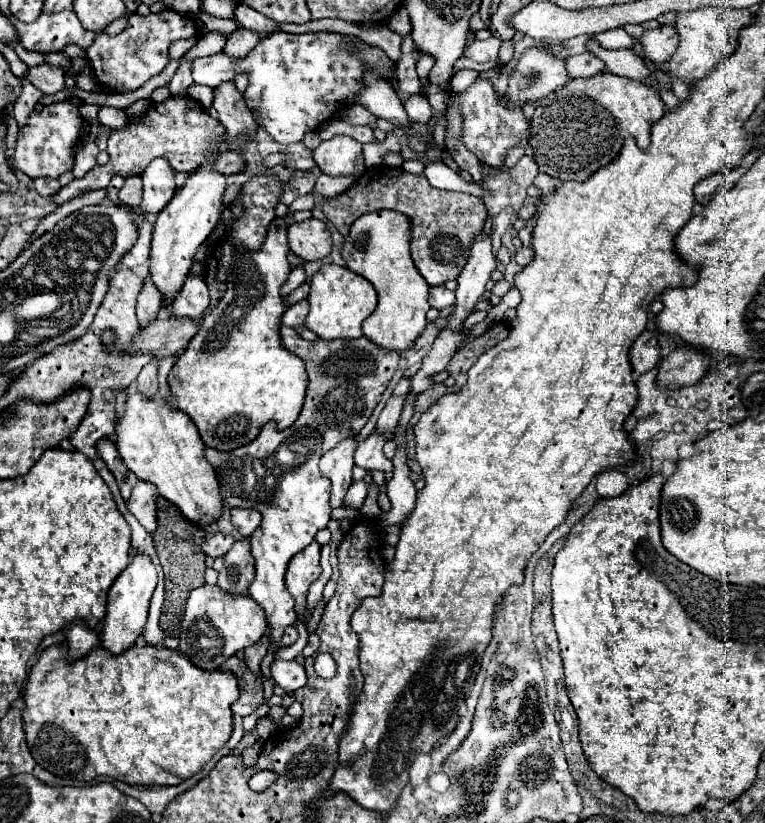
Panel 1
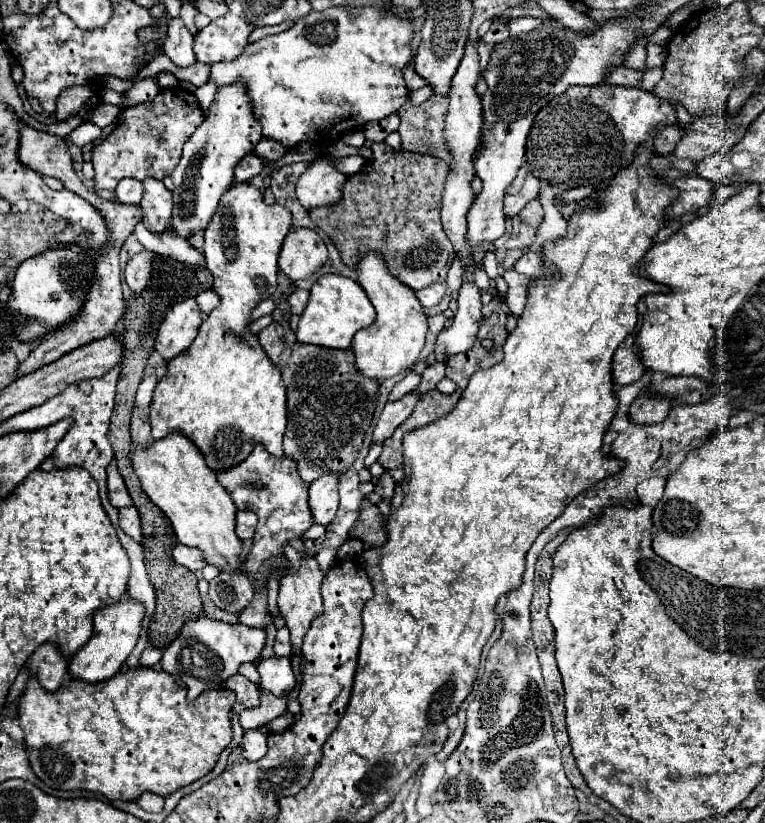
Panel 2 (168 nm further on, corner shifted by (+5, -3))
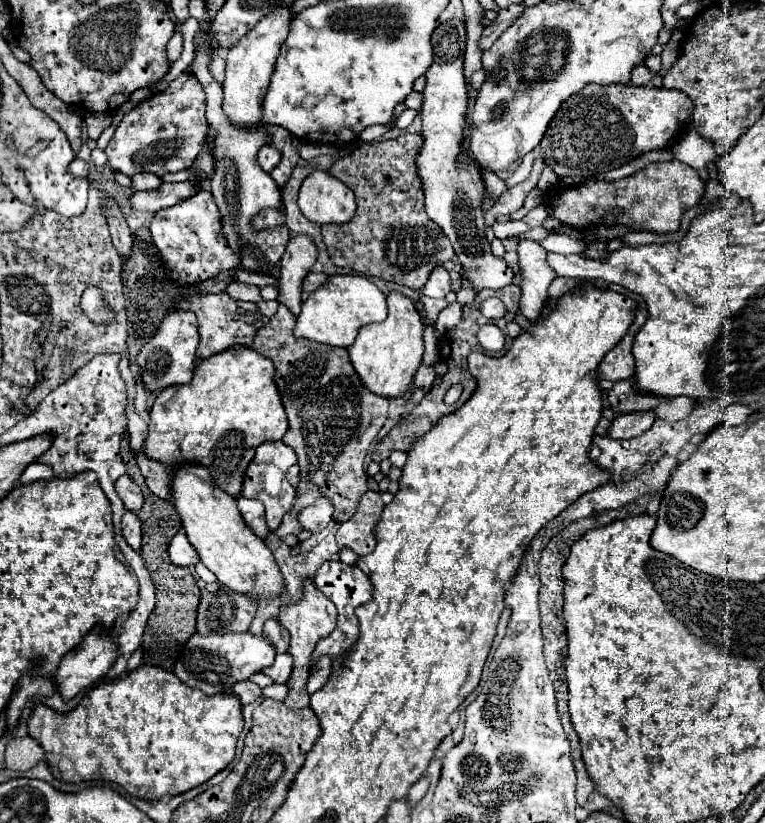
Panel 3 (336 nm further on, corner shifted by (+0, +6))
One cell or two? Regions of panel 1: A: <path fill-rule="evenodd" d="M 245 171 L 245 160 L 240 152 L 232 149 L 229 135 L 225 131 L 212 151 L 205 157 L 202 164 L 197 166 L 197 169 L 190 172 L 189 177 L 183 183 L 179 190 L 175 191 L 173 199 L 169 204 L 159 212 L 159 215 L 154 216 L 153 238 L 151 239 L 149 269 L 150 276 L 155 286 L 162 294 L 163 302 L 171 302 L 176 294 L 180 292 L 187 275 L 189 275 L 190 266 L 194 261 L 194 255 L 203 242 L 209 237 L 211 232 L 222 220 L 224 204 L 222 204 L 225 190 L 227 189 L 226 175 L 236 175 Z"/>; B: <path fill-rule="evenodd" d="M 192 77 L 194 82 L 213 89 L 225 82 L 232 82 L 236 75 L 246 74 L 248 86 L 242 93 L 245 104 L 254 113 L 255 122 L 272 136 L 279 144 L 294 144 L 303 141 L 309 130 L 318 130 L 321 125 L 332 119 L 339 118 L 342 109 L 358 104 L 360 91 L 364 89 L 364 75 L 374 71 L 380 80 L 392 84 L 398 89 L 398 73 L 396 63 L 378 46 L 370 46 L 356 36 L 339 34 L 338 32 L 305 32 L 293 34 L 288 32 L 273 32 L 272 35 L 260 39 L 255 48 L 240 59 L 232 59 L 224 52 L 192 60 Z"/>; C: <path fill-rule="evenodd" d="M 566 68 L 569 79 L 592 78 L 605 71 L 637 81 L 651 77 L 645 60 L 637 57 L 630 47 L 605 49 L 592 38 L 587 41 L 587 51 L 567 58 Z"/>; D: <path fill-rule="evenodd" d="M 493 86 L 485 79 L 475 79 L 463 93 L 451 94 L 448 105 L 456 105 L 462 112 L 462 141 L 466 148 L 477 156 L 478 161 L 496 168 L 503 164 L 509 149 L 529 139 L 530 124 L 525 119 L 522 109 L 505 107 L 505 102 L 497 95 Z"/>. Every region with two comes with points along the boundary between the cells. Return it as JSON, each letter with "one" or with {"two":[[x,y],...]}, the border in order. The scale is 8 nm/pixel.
{"A":{"two":[[231,150],[223,151],[213,162],[213,165],[225,175]]},"B":"one","C":{"two":[[587,51],[590,50],[599,57],[604,62],[606,70]]},"D":"one"}

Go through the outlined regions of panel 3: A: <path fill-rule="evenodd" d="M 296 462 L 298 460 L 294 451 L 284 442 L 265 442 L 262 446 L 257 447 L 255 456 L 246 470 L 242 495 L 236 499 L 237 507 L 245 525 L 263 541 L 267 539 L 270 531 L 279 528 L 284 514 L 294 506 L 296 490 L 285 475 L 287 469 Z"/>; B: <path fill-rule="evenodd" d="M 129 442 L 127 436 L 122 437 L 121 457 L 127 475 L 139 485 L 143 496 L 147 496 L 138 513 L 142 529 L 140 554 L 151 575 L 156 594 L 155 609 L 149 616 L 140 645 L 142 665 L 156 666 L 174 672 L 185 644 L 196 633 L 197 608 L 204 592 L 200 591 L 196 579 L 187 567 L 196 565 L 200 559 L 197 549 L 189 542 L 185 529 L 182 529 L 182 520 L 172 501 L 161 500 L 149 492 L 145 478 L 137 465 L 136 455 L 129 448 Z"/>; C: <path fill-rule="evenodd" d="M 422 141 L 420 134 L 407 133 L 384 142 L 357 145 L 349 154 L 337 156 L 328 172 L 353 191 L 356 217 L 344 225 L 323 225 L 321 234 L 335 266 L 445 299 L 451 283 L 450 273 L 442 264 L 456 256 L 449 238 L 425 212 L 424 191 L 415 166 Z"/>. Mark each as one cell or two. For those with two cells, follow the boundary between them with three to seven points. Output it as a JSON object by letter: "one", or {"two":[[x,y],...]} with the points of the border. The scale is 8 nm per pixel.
{"A":{"two":[[241,495],[247,498],[258,499],[262,503],[265,523],[270,530]]},"B":{"two":[[181,529],[169,542],[168,558],[173,564],[186,567]]},"C":{"two":[[441,265],[437,265],[430,272],[421,289],[422,291]]}}

